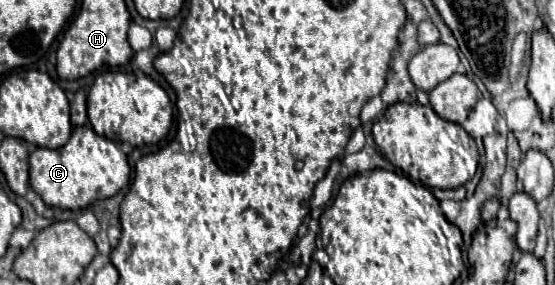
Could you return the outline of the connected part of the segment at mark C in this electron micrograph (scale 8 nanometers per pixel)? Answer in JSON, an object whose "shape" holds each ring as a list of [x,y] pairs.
{"shape":[[[92,126],[72,130],[70,140],[58,148],[36,148],[30,154],[30,184],[48,206],[86,208],[92,200],[104,200],[118,194],[130,180],[130,164],[120,144],[98,136]]]}

